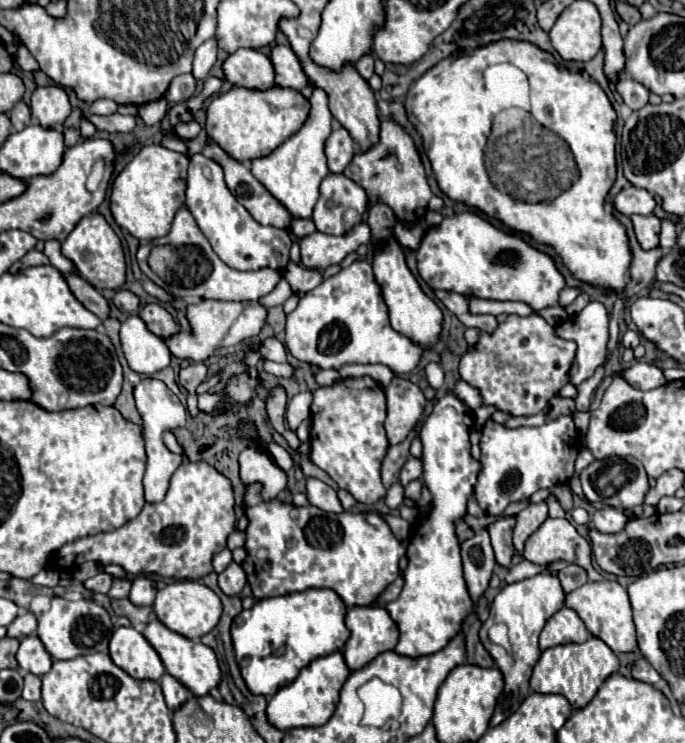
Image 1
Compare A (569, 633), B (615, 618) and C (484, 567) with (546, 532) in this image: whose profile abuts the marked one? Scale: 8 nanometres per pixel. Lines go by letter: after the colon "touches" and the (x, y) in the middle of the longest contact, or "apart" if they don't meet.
A: apart
B: touches (596, 580)
C: apart

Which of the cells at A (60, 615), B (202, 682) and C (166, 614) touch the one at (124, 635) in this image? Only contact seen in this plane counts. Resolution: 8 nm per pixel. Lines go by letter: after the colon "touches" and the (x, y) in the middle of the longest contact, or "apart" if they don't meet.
A: touches (109, 640)
B: touches (155, 650)
C: apart

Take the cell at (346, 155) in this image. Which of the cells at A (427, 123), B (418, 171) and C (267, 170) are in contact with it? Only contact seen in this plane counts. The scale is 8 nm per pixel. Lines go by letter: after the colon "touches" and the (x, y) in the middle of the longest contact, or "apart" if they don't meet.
A: apart
B: touches (350, 161)
C: touches (323, 148)

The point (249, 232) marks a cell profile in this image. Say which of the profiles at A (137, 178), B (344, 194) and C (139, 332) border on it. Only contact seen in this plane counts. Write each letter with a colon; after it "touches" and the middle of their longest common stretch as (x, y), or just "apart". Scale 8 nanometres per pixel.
A: touches (185, 181)
B: apart
C: apart

